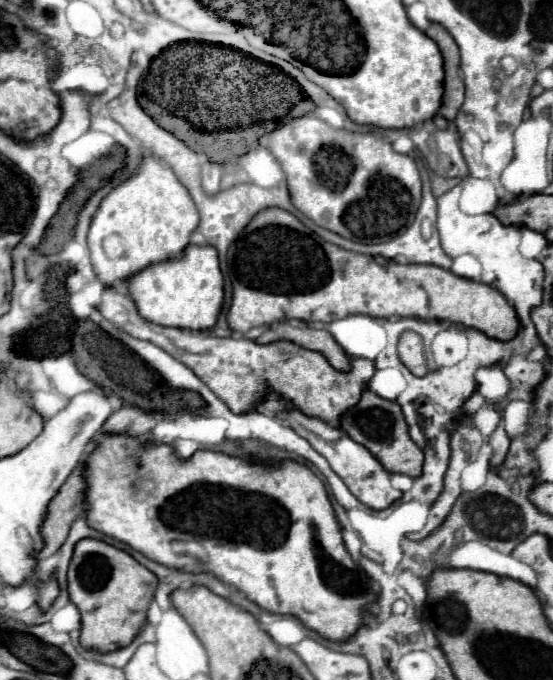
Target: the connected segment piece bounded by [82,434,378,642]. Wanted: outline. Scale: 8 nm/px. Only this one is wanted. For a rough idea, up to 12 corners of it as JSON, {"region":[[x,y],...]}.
{"region":[[100,434],[86,522],[346,640],[378,584],[304,464]]}

